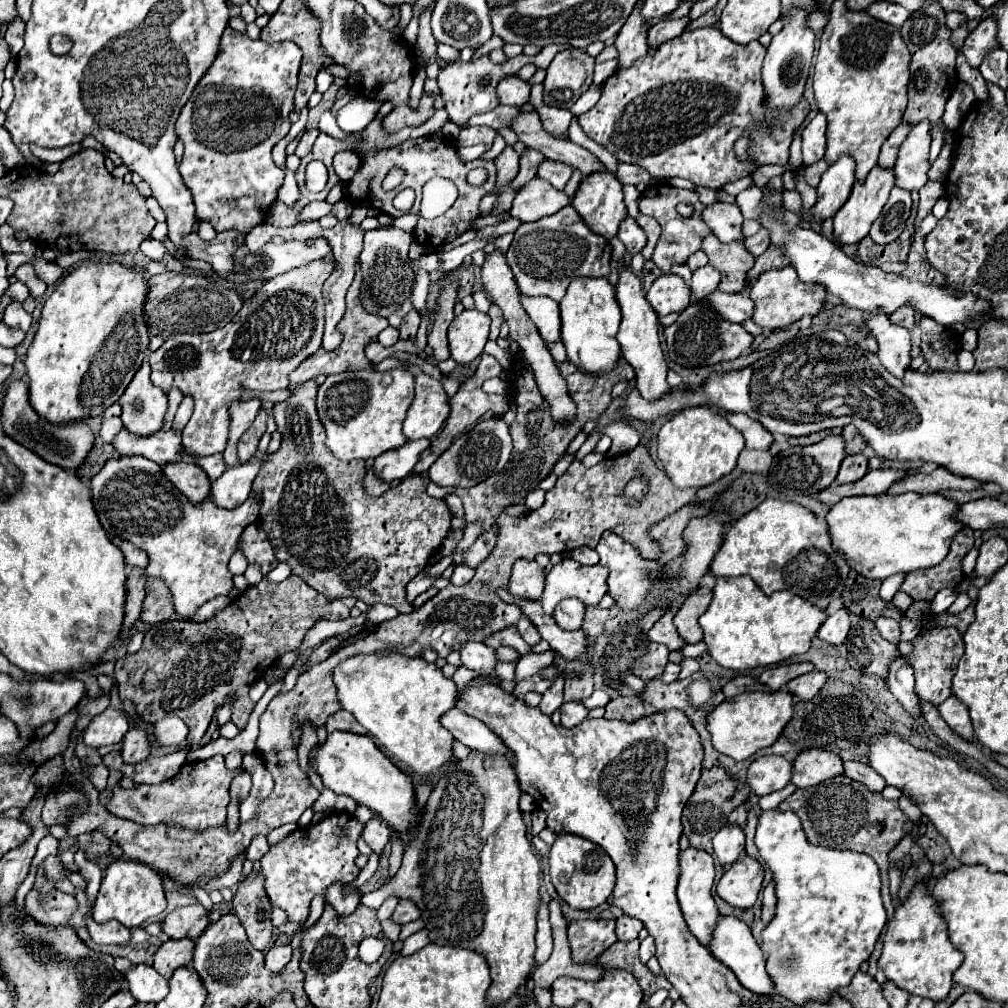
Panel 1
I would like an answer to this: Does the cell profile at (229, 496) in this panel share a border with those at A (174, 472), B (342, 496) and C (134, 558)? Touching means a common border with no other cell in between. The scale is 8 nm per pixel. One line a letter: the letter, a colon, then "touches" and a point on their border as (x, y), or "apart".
A: touches (209, 488)
B: touches (257, 474)
C: apart

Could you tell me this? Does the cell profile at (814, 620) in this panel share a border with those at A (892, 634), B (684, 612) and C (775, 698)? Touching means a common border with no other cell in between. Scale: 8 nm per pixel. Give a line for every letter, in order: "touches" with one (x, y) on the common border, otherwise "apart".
A: apart
B: touches (702, 614)
C: apart

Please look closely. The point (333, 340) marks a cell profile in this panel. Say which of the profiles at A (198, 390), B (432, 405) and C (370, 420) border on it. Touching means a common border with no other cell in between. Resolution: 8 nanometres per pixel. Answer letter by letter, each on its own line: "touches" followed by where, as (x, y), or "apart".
A: touches (323, 300)
B: apart
C: apart

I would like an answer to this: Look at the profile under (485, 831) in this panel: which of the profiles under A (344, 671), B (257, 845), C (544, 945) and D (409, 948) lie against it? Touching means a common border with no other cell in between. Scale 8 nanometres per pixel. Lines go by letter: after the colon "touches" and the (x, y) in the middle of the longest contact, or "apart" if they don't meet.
A: touches (494, 755)
B: apart
C: touches (535, 931)
D: touches (428, 934)

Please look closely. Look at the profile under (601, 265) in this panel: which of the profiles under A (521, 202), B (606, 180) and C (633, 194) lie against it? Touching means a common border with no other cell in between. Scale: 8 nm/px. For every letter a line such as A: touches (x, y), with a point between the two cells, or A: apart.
A: touches (546, 216)
B: touches (586, 224)
C: apart

